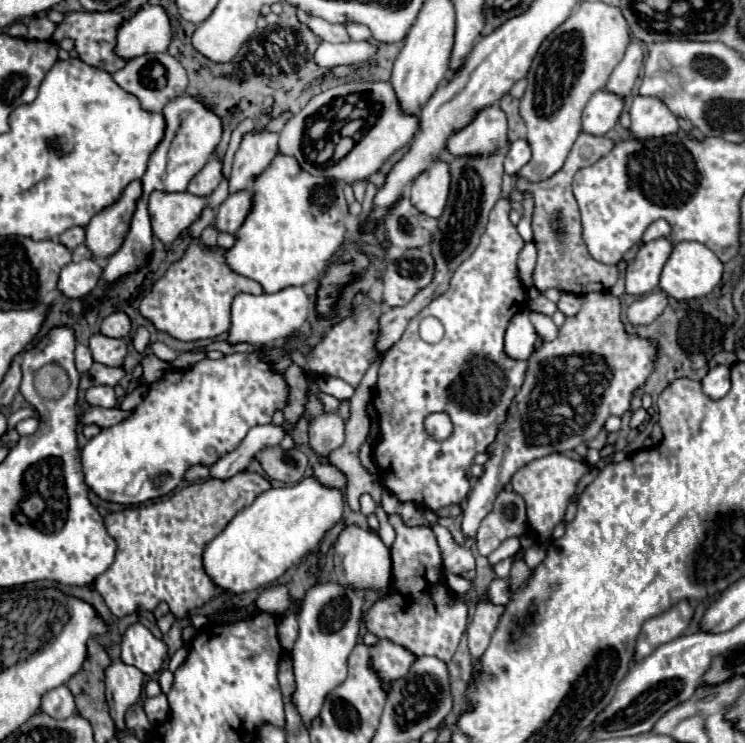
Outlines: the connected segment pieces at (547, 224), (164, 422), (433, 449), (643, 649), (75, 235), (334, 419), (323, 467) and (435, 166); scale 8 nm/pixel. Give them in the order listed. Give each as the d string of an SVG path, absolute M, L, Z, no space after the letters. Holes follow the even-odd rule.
M580 134L578 140L572 146L572 152L560 172L556 172L552 178L530 184L522 178L516 178L518 188L528 188L534 192L534 220L532 220L532 230L534 230L534 244L538 250L538 264L534 270L534 286L540 292L546 292L548 288L558 288L562 292L570 294L588 294L588 292L606 292L610 290L616 280L618 280L618 266L606 266L596 262L582 240L580 232L580 212L578 204L572 192L572 180L574 174L580 168L586 168L588 164L594 164L600 160L600 156L606 156L612 148L616 146L614 140L610 138L596 138L590 134Z
M264 350L226 354L220 360L200 360L192 368L180 372L170 370L168 376L148 386L148 394L136 406L136 410L112 428L100 430L98 436L88 440L80 450L84 482L108 502L142 504L154 498L170 494L192 466L212 466L220 456L236 450L240 440L248 434L248 428L256 424L270 424L276 410L288 406L290 386L284 374L276 372L270 362L264 360Z
M500 198L496 202L474 254L456 268L450 278L448 290L410 320L402 338L386 352L380 364L376 396L372 400L380 416L380 442L376 444L374 452L384 488L402 502L414 502L430 510L462 504L470 494L470 478L466 476L466 470L474 464L476 454L486 452L488 446L496 440L500 426L506 420L508 408L524 382L528 360L512 360L504 352L506 326L516 312L522 312L526 308L528 300L526 288L520 284L516 266L520 250L524 248L524 240L508 218L510 210L512 208L506 198ZM426 316L438 318L444 326L444 340L440 340L438 344L428 344L418 334L418 326ZM432 412L446 412L450 416L454 426L450 438L434 440L426 432L424 420Z
M678 602L670 610L646 620L636 642L636 660L642 660L660 644L666 644L668 640L682 636L682 632L688 628L692 620L692 614L694 610L688 602Z
M70 228L66 232L60 234L60 242L68 248L68 250L74 250L78 244L84 242L84 228Z
M320 414L310 424L310 448L318 458L328 458L344 444L344 420L338 414Z
M320 462L314 466L314 476L316 480L320 480L320 484L324 484L326 488L346 488L348 486L348 478L342 470L338 470L336 466L332 466L330 462Z
M432 162L410 186L410 200L414 208L426 216L440 218L450 192L450 170L446 162Z

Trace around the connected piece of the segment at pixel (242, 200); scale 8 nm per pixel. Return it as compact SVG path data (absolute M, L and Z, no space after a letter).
M244 190L244 192L230 194L226 202L218 208L214 226L222 232L234 234L240 228L240 224L244 224L250 210L252 210L252 192Z

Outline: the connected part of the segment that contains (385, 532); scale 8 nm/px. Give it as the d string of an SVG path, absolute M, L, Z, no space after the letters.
M380 506L376 508L376 518L378 518L378 522L380 522L378 534L380 534L382 542L386 544L386 548L392 552L392 544L394 544L394 528L392 528L392 524L390 524L390 520L388 520L388 514L386 514Z

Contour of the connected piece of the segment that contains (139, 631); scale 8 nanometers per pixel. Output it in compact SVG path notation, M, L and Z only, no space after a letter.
M140 622L128 626L128 630L122 636L120 658L126 664L136 666L144 674L158 672L162 668L166 652L168 652L166 644L154 638L154 634Z

